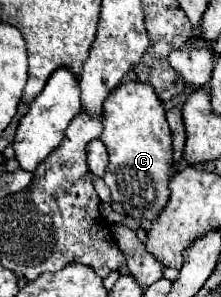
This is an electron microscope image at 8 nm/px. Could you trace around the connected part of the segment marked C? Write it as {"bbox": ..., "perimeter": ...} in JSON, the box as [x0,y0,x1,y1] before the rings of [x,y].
{"bbox":[100,81,174,227],"perimeter":[[[128,81],[128,83],[118,85],[114,91],[110,91],[110,95],[104,101],[102,123],[104,123],[104,131],[100,135],[100,141],[106,145],[106,151],[110,157],[104,181],[112,191],[112,199],[124,207],[124,213],[134,219],[140,219],[142,227],[148,227],[158,217],[158,213],[164,209],[164,205],[168,203],[168,195],[170,195],[168,181],[174,171],[172,137],[170,137],[168,121],[164,117],[164,107],[162,107],[160,99],[156,97],[154,87],[150,83],[142,83],[142,81]]]}

